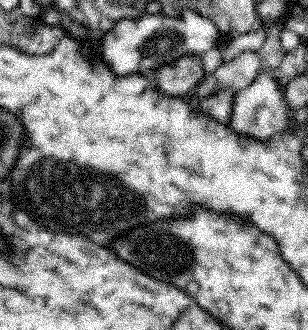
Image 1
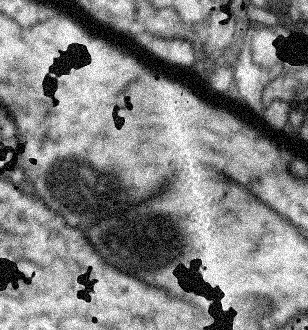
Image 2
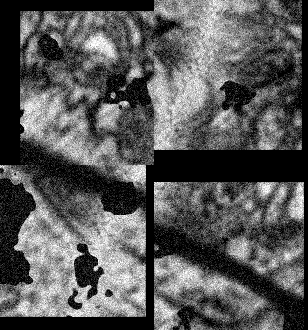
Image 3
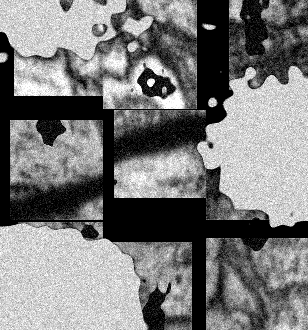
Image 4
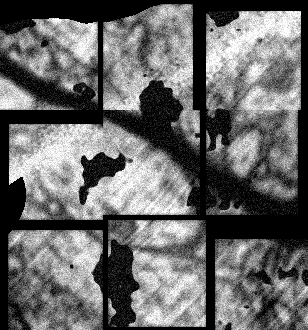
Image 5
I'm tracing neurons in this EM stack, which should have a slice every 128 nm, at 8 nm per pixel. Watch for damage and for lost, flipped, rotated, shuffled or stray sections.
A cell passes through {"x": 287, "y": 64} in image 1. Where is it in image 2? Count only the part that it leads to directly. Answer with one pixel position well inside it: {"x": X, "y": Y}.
{"x": 298, "y": 83}

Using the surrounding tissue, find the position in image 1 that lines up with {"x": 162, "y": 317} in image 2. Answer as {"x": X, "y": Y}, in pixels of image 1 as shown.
{"x": 161, "y": 310}

